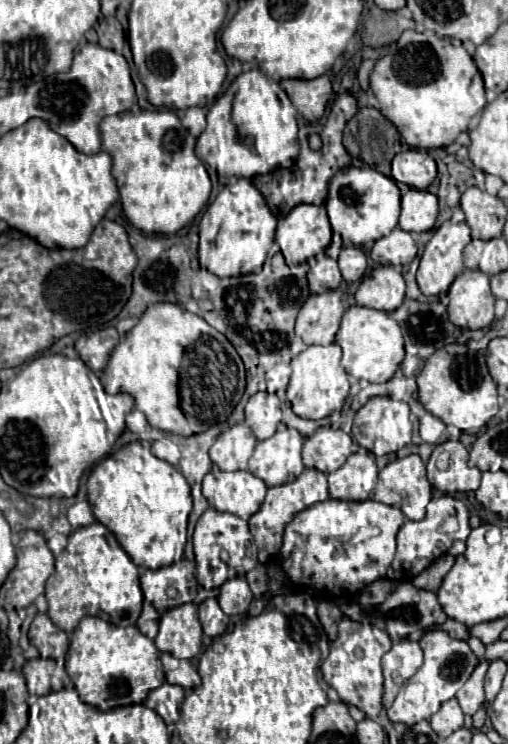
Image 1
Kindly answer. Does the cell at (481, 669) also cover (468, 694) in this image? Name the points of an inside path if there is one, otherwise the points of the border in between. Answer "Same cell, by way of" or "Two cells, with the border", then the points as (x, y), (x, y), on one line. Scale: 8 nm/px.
Same cell, by way of (476, 682)

